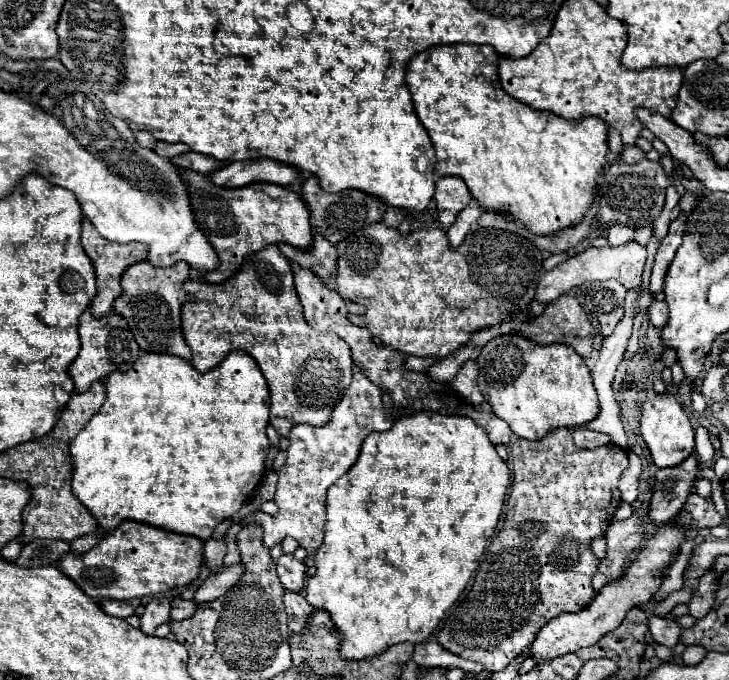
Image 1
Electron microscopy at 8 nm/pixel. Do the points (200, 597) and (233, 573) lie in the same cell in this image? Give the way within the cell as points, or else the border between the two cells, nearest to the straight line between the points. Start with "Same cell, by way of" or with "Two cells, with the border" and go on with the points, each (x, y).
Same cell, by way of (214, 582)

